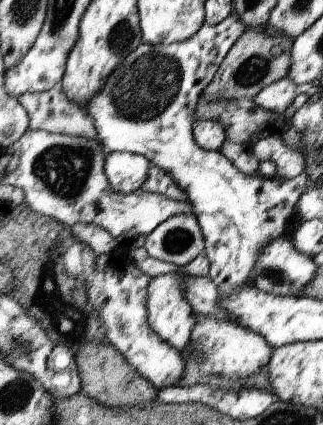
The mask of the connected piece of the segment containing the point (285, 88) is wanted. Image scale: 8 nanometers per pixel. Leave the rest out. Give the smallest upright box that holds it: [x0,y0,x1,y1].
[253,76,307,113]

